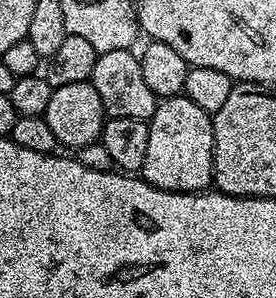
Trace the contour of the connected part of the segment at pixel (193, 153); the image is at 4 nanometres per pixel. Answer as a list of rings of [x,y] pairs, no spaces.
[[[176,96],[162,99],[147,122],[149,144],[145,147],[145,164],[141,177],[158,190],[198,194],[212,185],[213,168],[213,118],[193,100]]]

